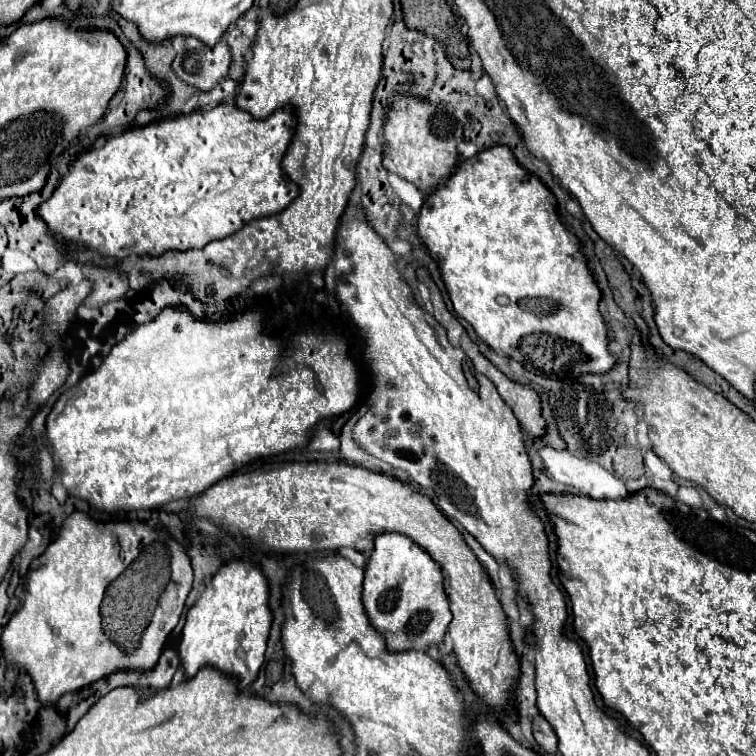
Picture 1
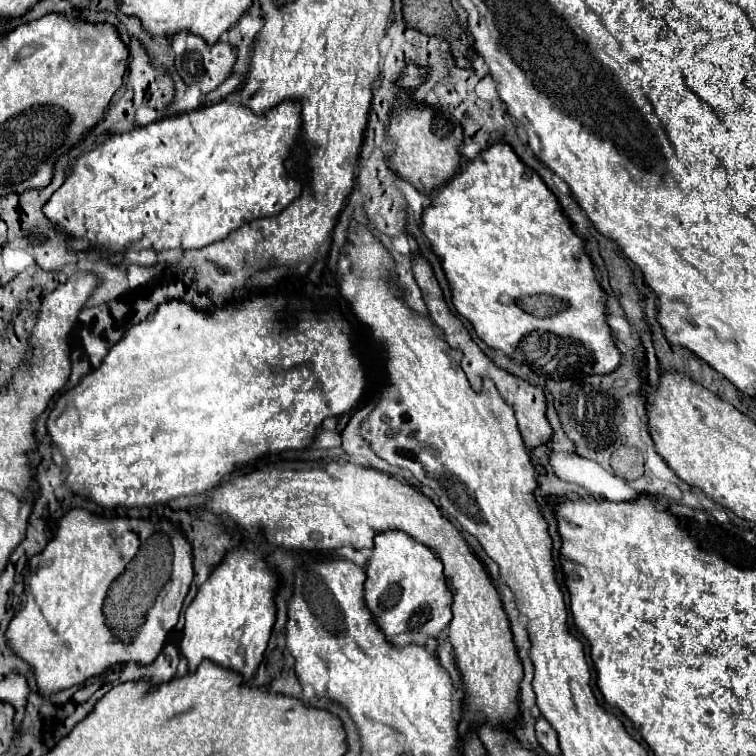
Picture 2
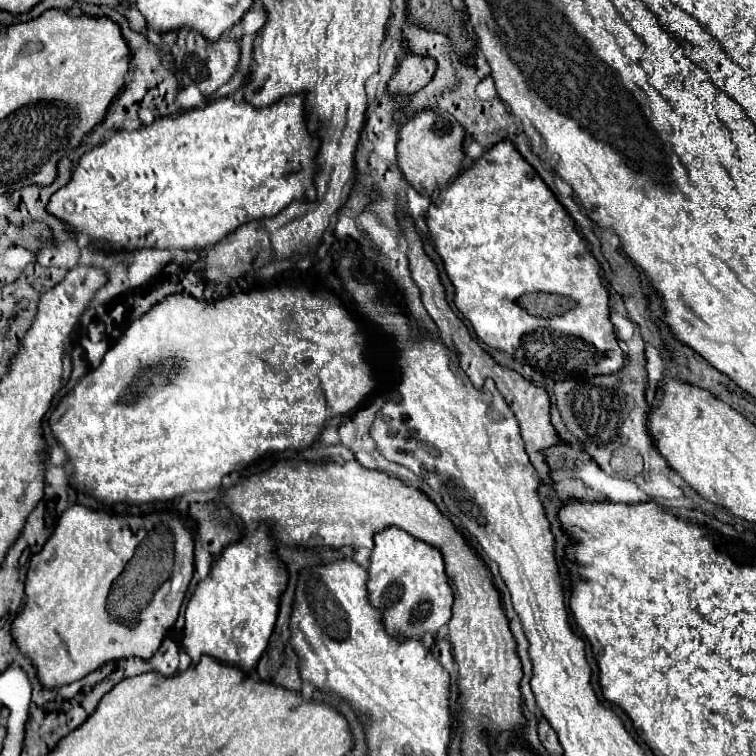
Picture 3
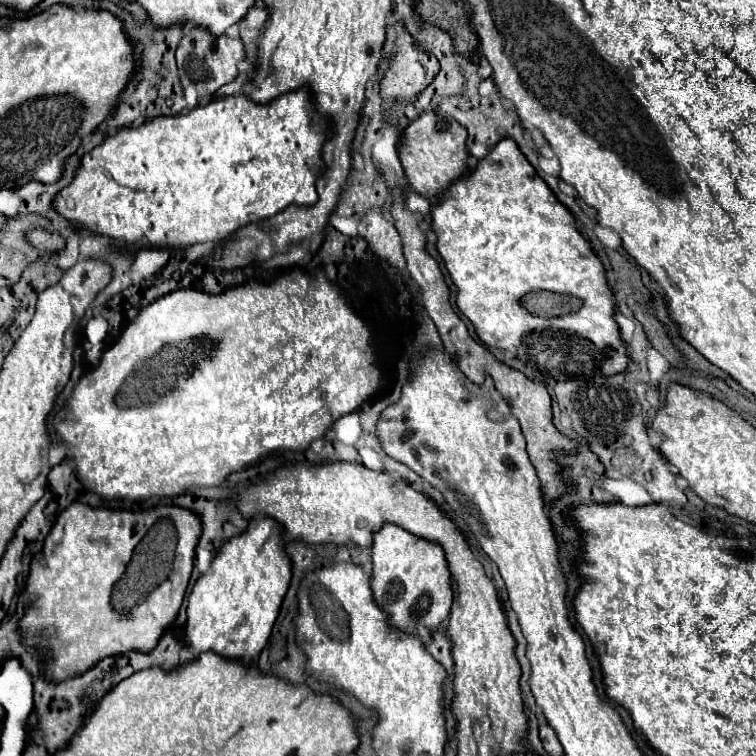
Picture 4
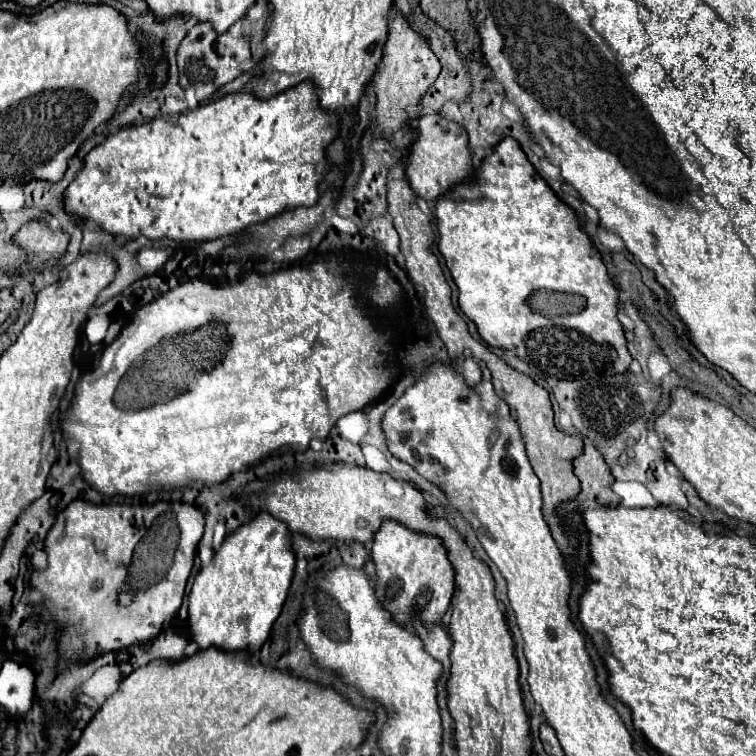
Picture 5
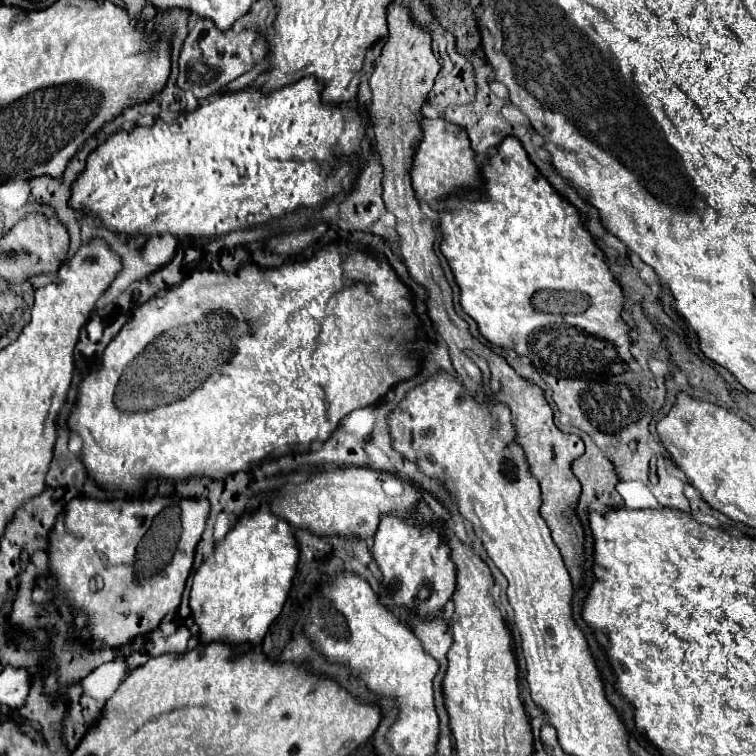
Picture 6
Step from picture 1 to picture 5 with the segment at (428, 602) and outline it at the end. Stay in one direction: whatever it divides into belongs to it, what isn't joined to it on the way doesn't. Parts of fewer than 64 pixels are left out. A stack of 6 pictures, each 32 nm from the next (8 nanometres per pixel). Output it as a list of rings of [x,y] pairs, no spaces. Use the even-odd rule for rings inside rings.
[[[386,520],[374,534],[370,556],[376,566],[376,598],[384,610],[390,610],[396,624],[414,626],[412,620],[420,620],[430,626],[442,622],[454,592],[454,570],[438,538],[416,534],[394,520]]]

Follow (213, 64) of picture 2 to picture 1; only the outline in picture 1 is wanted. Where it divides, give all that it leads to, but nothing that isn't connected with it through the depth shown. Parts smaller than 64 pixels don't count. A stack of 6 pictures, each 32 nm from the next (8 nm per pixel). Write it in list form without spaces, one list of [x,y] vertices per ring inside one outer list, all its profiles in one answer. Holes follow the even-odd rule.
[[[186,38],[184,50],[176,54],[172,68],[180,80],[198,88],[212,90],[226,76],[230,64],[230,48],[218,42],[214,48],[204,46],[196,38]]]

